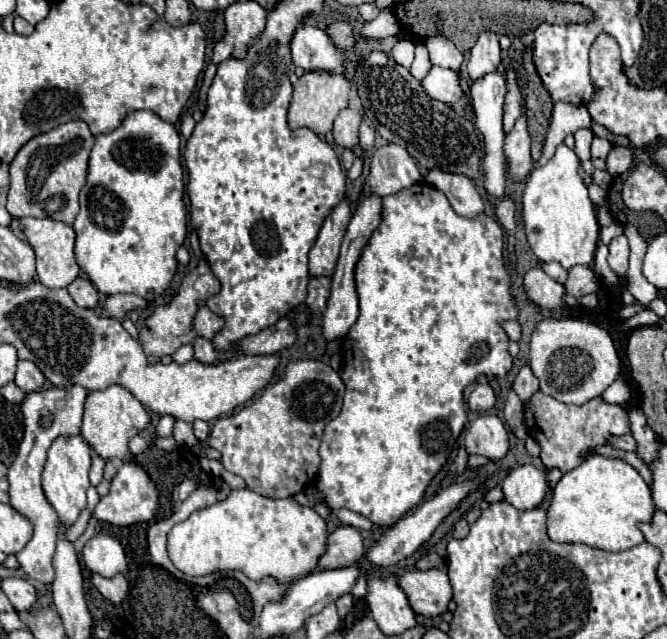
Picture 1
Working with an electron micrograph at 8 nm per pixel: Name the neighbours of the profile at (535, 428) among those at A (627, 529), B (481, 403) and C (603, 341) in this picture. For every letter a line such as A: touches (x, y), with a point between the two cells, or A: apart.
A: touches (578, 465)
B: apart
C: touches (565, 401)

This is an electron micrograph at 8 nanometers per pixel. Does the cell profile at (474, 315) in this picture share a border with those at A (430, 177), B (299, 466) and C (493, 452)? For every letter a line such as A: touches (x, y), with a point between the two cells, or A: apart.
A: touches (449, 201)
B: touches (326, 425)
C: touches (464, 428)

